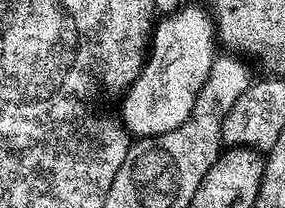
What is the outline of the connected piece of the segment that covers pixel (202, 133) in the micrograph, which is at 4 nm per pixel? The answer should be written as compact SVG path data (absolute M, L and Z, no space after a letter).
M234 54L215 55L212 62L212 70L208 70L208 78L192 106L192 114L180 126L168 132L168 138L164 140L168 150L174 152L174 156L180 160L180 164L186 164L190 168L206 168L212 170L216 158L223 151L222 123L236 98L252 83L252 75L241 64L243 61Z

